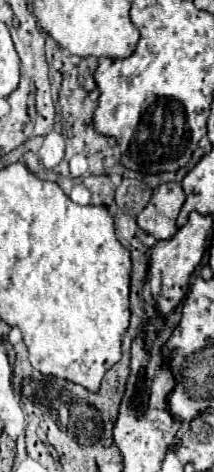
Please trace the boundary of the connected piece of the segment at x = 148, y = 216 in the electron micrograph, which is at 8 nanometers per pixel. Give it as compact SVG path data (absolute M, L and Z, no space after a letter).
M166 182L158 186L148 202L148 206L138 214L136 224L152 234L156 240L166 240L176 234L176 218L186 200L182 186L178 182Z

